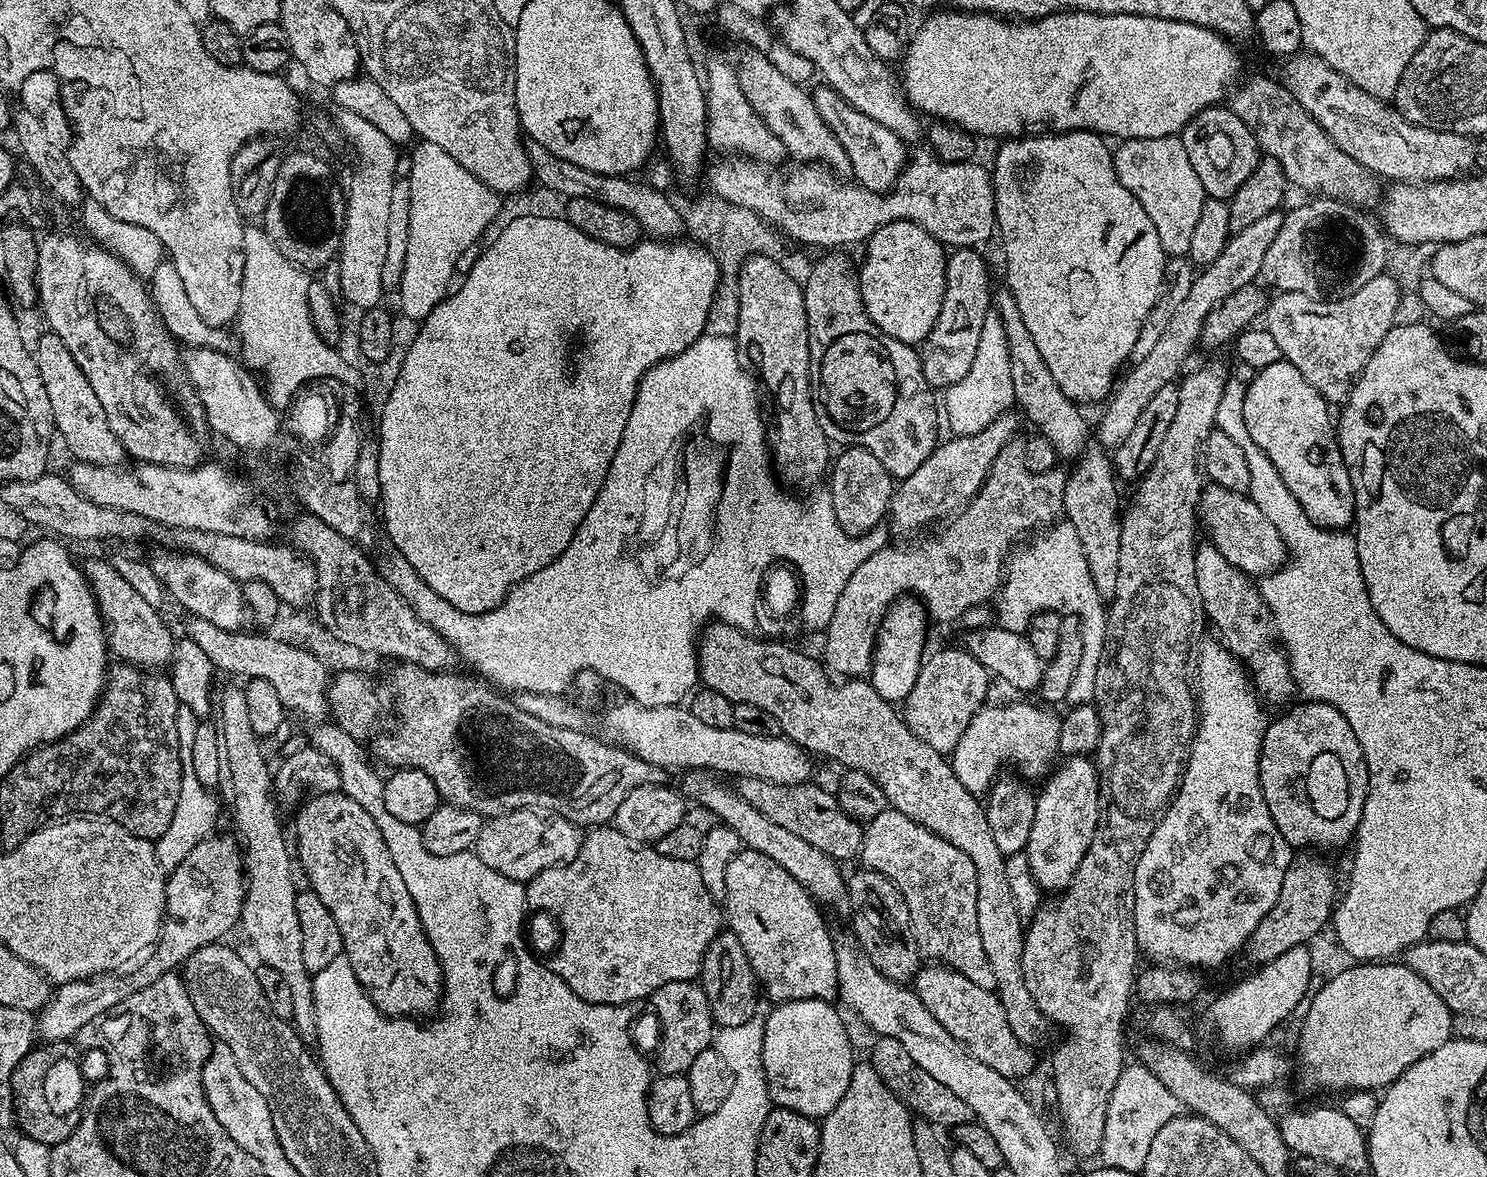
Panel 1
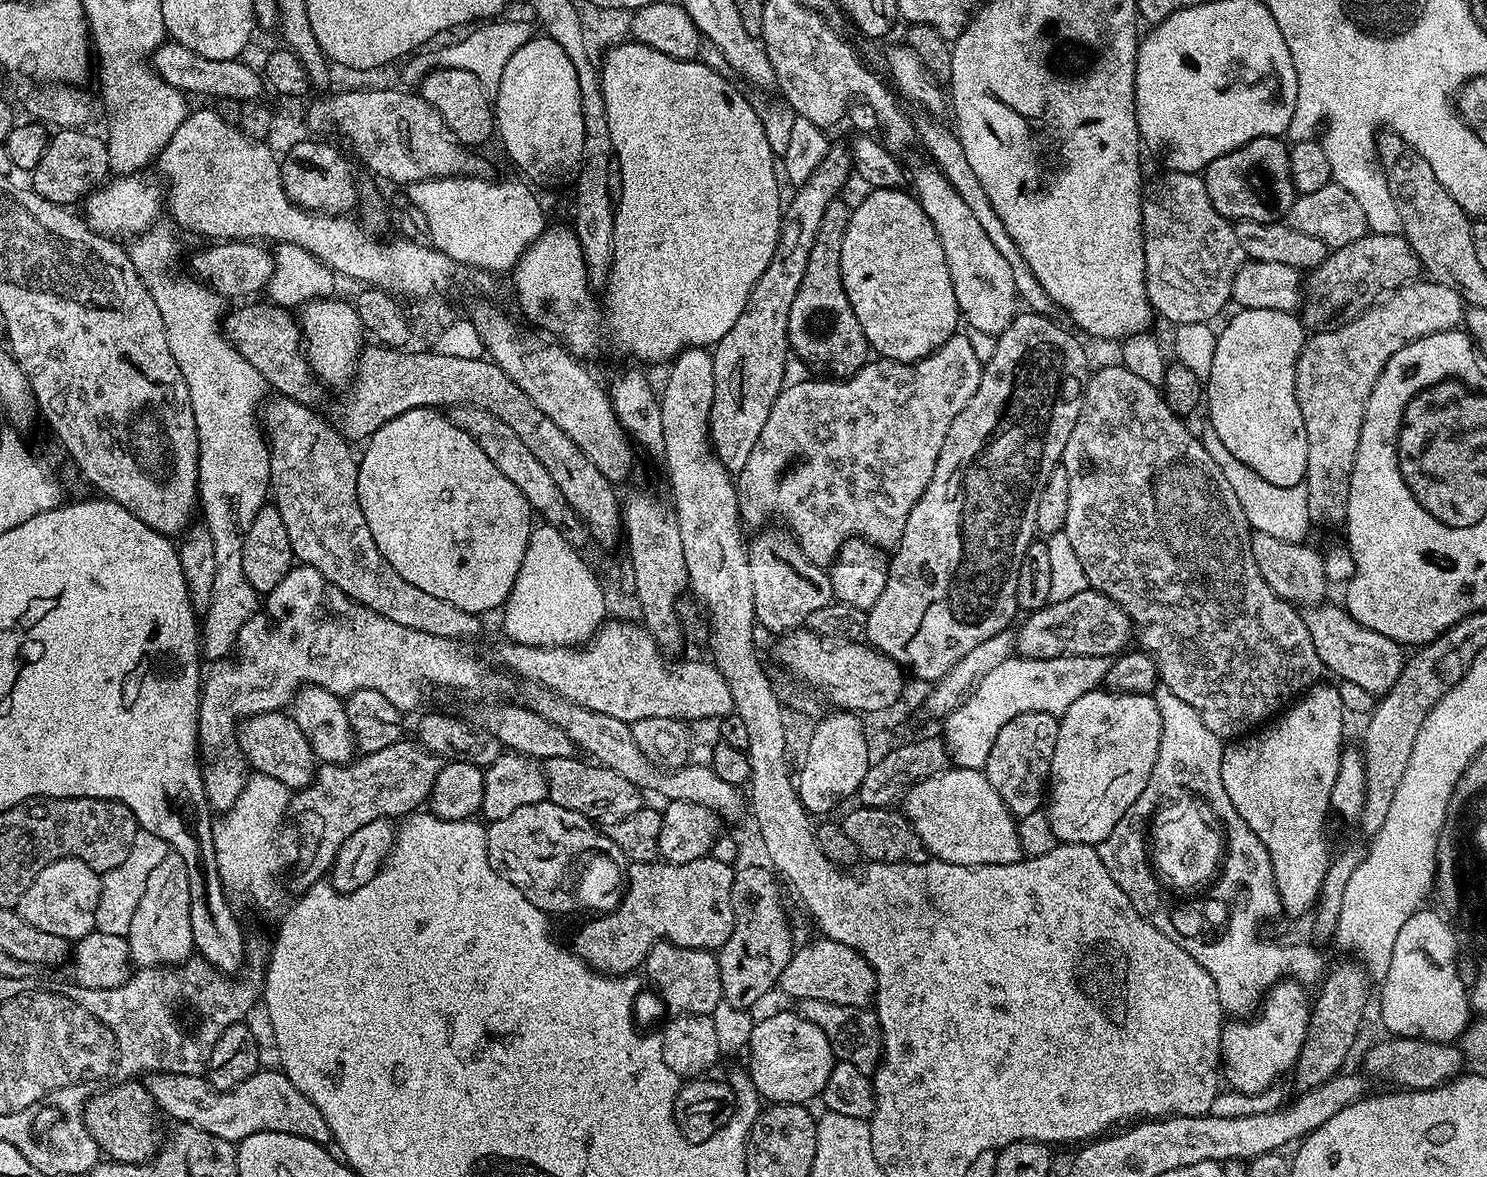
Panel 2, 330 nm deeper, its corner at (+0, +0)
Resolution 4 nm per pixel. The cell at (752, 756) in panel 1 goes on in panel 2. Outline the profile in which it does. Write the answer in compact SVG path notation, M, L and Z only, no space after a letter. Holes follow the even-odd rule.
M952 766L945 771L936 772L930 778L920 780L904 793L902 811L912 824L912 831L918 834L918 838L922 838L929 857L958 866L1013 864L1022 858L1016 820L1002 798L998 798L998 790L990 786L981 769Z

